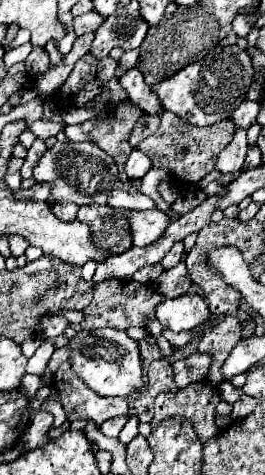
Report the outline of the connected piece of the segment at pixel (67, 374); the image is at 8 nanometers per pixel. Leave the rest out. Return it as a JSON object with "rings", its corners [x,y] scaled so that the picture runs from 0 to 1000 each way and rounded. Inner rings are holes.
{"rings":[[[242,760],[204,785],[196,815],[234,840],[249,874],[279,882],[347,882],[377,895],[400,882],[483,874],[491,857],[468,836],[381,836],[325,815],[325,806],[272,781],[264,760]]]}

